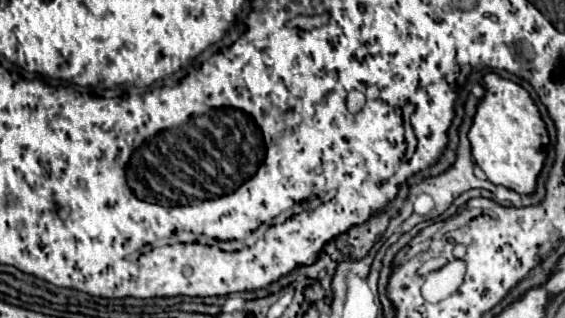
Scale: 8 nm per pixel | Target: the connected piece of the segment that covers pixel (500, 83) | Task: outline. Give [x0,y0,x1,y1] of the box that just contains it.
[469,73,549,195]

